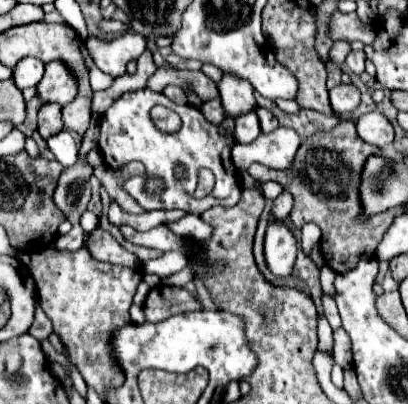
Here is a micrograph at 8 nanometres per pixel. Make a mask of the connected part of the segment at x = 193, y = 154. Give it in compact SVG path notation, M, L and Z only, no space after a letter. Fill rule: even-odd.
M138 89L132 93L124 93L120 99L116 99L112 103L112 107L106 111L106 117L100 123L100 143L98 147L102 149L104 161L112 167L112 169L120 169L122 165L130 163L130 161L142 161L146 167L146 173L160 173L164 177L172 177L174 179L174 165L182 163L188 169L188 179L184 183L166 183L166 191L160 191L158 195L150 195L146 191L146 177L132 177L124 183L126 191L144 207L144 209L184 209L184 211L202 214L204 211L214 207L214 205L222 205L222 207L234 207L240 201L240 185L236 181L236 169L230 157L230 147L234 143L234 121L230 121L230 125L212 125L204 119L204 115L200 113L200 109L192 107L192 105L176 105L174 101L170 101L168 97L164 97L162 93L154 93L150 89ZM154 105L164 105L170 107L172 111L176 111L180 115L182 129L178 133L162 133L154 127L152 119L150 119L150 109ZM200 169L210 169L216 177L216 185L214 191L210 195L206 195L204 199L196 199L192 193L196 189L196 181L198 181L198 171Z

